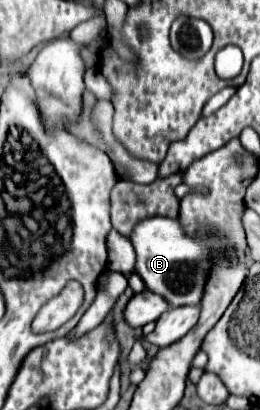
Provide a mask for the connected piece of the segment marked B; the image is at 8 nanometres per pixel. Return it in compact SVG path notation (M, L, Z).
M162 216L142 220L132 234L136 250L134 272L144 280L146 290L164 296L170 308L200 304L206 276L210 272L212 238L192 238L182 230L178 220Z

